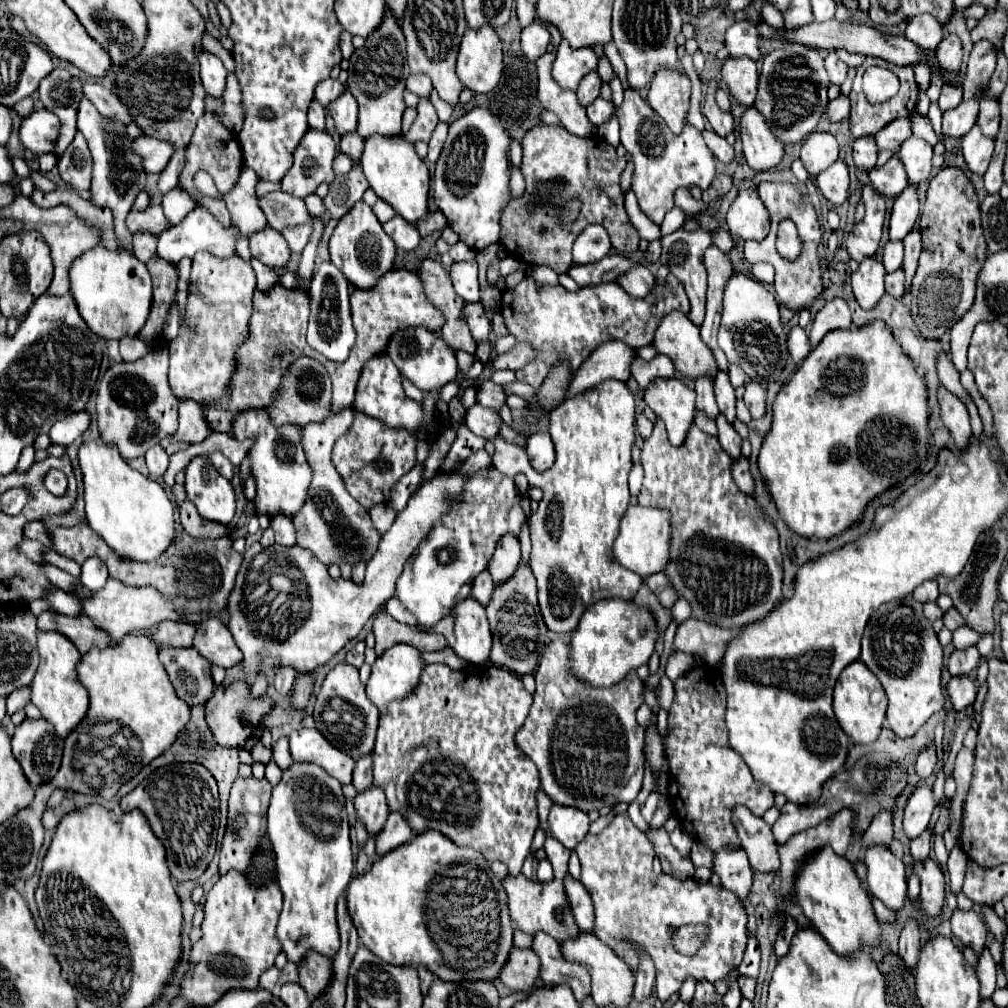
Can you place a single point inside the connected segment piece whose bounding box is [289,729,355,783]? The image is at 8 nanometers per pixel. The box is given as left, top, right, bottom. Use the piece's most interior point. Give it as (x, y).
(306, 745)

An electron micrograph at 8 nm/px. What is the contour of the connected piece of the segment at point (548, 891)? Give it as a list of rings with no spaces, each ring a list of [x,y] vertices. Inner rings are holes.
[[[539,790],[536,793],[538,817],[540,821],[540,827],[546,834],[546,841],[544,849],[547,858],[553,864],[554,879],[551,881],[551,885],[541,885],[539,881],[533,881],[533,879],[525,879],[523,875],[509,875],[507,879],[503,879],[503,887],[507,891],[507,897],[509,897],[509,911],[511,911],[511,919],[517,923],[517,929],[521,929],[523,933],[537,933],[537,931],[545,931],[547,935],[551,935],[557,943],[563,943],[567,941],[567,937],[577,937],[581,931],[579,927],[575,925],[575,917],[571,913],[571,905],[567,901],[567,895],[563,893],[563,878],[568,872],[568,862],[570,859],[570,851],[565,849],[561,843],[559,843],[548,830],[547,818],[553,801],[547,796],[547,794]]]

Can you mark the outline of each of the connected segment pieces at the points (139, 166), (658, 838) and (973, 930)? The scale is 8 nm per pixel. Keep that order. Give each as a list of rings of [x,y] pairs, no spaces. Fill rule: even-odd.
[[[85,97],[79,105],[79,119],[77,129],[87,139],[87,145],[93,155],[93,183],[91,183],[91,199],[97,205],[105,205],[113,211],[114,229],[120,245],[120,250],[133,252],[132,234],[125,225],[125,219],[129,209],[133,207],[135,197],[145,189],[147,173],[143,169],[143,163],[137,159],[133,151],[133,137],[125,133],[125,125],[119,121],[111,121],[99,115],[93,103],[89,103]]]
[[[659,829],[659,831],[649,831],[647,837],[653,841],[655,845],[655,851],[657,851],[657,857],[663,865],[663,871],[675,879],[687,879],[687,877],[693,877],[695,873],[695,867],[691,863],[691,857],[683,857],[669,841],[669,833],[665,829]]]
[[[955,909],[951,917],[951,927],[953,927],[953,935],[965,947],[971,947],[979,957],[985,947],[985,937],[987,937],[987,927],[985,927],[983,917],[977,915],[975,911]]]

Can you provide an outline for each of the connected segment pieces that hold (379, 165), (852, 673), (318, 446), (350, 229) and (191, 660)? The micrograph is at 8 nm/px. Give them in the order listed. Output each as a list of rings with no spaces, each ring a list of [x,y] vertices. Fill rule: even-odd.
[[[371,137],[365,141],[365,151],[361,157],[361,169],[371,185],[371,189],[377,193],[379,199],[387,201],[397,215],[401,215],[411,225],[417,225],[417,221],[425,219],[429,213],[429,183],[431,175],[425,163],[415,153],[415,147],[405,141],[405,137]]]
[[[853,661],[847,665],[835,685],[833,711],[841,729],[853,739],[853,743],[873,743],[881,733],[881,723],[887,711],[887,695],[879,685],[879,679],[863,665],[863,661]]]
[[[343,409],[343,413],[333,413],[323,423],[309,423],[301,427],[301,441],[307,453],[307,461],[313,469],[313,483],[309,489],[309,497],[303,509],[293,517],[293,525],[297,529],[297,543],[303,549],[309,549],[317,555],[325,565],[333,565],[345,561],[355,565],[359,561],[367,563],[379,545],[379,531],[373,527],[369,511],[363,509],[345,489],[343,479],[331,463],[331,451],[335,441],[347,433],[353,423],[353,409]]]
[[[359,201],[359,205],[355,205],[337,223],[329,241],[329,253],[331,253],[331,263],[347,277],[347,281],[351,281],[353,287],[371,289],[371,285],[375,285],[375,281],[379,281],[379,277],[383,277],[387,269],[393,269],[397,247],[383,231],[373,209],[367,203]]]
[[[163,647],[159,659],[177,691],[177,697],[183,699],[189,707],[205,705],[213,695],[211,663],[201,657],[193,647],[171,649]]]

